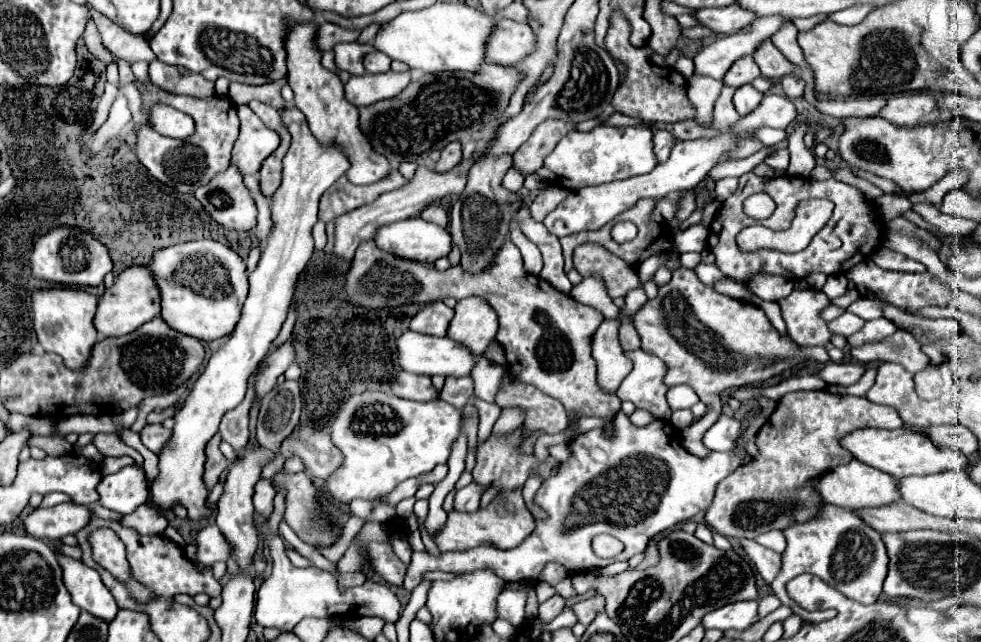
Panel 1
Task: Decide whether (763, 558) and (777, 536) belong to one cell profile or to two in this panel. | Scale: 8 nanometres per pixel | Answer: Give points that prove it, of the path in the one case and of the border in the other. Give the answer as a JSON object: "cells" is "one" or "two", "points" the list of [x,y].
{"cells":"two","points":[[756,540],[760,545],[763,545],[768,549],[773,549],[774,551],[783,554]]}

